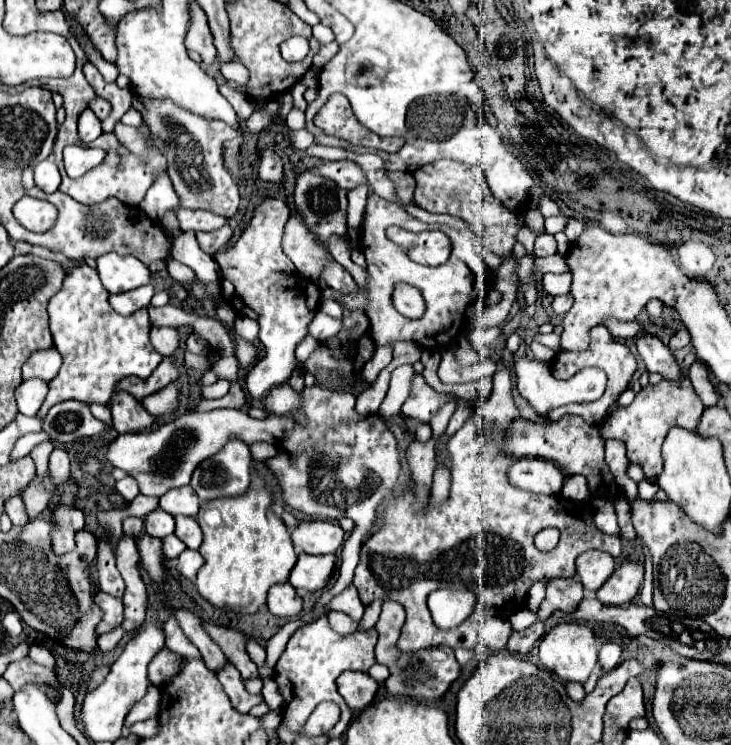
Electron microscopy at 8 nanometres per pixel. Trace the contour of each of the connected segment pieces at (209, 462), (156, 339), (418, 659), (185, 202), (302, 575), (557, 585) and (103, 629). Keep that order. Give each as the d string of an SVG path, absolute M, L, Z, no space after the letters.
M231 439L217 455L199 463L199 467L193 471L191 487L201 501L241 495L251 483L249 469L249 447L243 441Z
M153 327L151 343L157 353L173 355L181 343L181 333L179 333L179 329L173 329L173 327Z
M385 601L381 617L375 625L375 629L379 631L379 641L377 641L377 647L375 647L377 661L387 665L389 671L391 671L389 679L385 681L385 687L395 697L435 701L435 699L443 697L443 693L449 689L449 685L459 677L461 667L459 667L451 647L429 647L429 649L423 649L423 651L417 651L417 653L399 653L395 643L399 639L403 623L405 623L405 609L401 605L393 603L393 601Z
M133 95L133 107L143 115L143 123L151 131L151 143L159 149L167 159L167 173L173 181L173 187L181 199L181 205L187 209L205 209L217 215L227 217L227 201L239 201L239 189L233 177L223 167L221 147L231 137L243 137L245 129L249 133L259 133L271 124L282 122L285 118L279 114L280 104L268 101L262 110L255 111L239 129L227 127L223 121L203 119L201 115L191 115L191 111L183 111L171 99L139 99Z
M301 553L293 571L291 571L291 577L289 577L289 583L295 587L295 589L305 589L305 591L319 591L327 585L327 579L333 571L333 565L335 565L335 555L307 555L307 553Z
M549 579L547 581L547 593L545 599L539 605L539 619L549 619L553 617L553 611L565 611L571 613L579 607L583 599L583 585L577 579Z
M103 591L94 595L94 601L103 609L103 619L97 625L97 633L107 633L113 631L117 625L123 621L123 601L115 598Z

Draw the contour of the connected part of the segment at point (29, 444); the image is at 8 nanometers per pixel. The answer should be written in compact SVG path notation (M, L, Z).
M39 431L39 433L27 433L27 435L23 435L23 437L17 441L17 447L15 447L15 451L13 451L11 459L19 459L19 457L25 457L25 455L29 455L29 453L31 453L31 449L33 449L35 445L43 443L45 439L47 439L47 435L45 435L43 431Z

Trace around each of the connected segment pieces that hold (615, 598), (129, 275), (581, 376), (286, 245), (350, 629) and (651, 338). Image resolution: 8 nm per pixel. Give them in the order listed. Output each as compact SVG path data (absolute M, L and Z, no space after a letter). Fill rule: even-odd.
M625 561L615 569L615 573L601 585L601 589L595 595L605 605L625 605L637 597L641 583L643 565Z
M107 253L97 259L97 273L109 293L125 293L149 283L149 269L133 255Z
M511 355L511 363L515 369L515 377L517 377L517 391L521 393L523 399L527 399L527 403L541 415L545 417L547 411L557 409L561 405L569 405L569 403L589 403L589 401L597 401L603 391L605 391L605 383L607 383L607 375L603 369L595 369L595 367L585 367L581 371L577 371L571 379L561 381L555 379L549 371L549 367L541 361L537 361L535 357L529 355Z
M295 211L287 221L282 241L283 251L293 261L295 269L311 279L317 281L323 263L327 263L325 247L307 231L302 217Z
M331 611L327 617L329 617L331 627L341 635L351 635L351 633L357 633L357 629L359 629L359 623L355 619L351 619L349 615L345 615L345 613Z
M649 331L643 333L641 337L637 337L635 347L637 347L637 353L641 355L641 359L645 361L649 373L661 373L665 379L683 377L683 371L677 365L675 357L671 355L669 347L665 347L657 335L653 335Z

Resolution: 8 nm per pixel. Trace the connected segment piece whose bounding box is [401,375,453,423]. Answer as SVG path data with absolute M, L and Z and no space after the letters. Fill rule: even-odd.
M415 375L413 379L413 389L409 399L405 401L401 413L405 417L413 417L417 421L429 423L441 409L447 405L453 397L447 393L437 393L433 387L429 387L421 375Z

